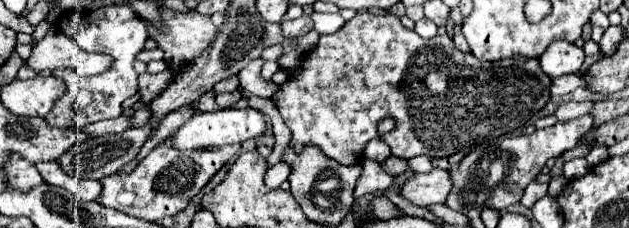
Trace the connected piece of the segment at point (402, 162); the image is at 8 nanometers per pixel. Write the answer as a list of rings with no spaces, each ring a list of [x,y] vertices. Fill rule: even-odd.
[[[392,155],[388,161],[384,161],[382,165],[384,165],[386,171],[388,171],[390,175],[394,175],[394,177],[396,177],[396,175],[402,175],[402,173],[406,173],[406,171],[410,169],[406,159],[400,159],[400,157],[394,157],[394,155]]]

